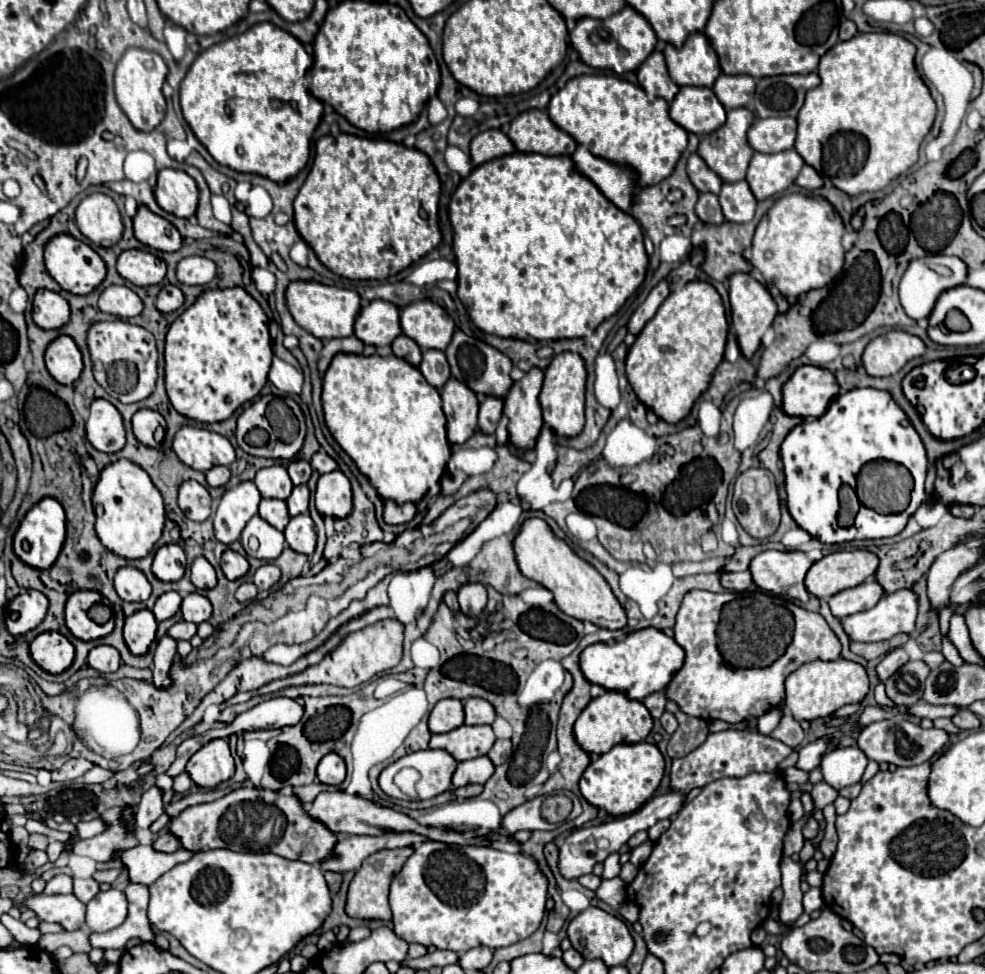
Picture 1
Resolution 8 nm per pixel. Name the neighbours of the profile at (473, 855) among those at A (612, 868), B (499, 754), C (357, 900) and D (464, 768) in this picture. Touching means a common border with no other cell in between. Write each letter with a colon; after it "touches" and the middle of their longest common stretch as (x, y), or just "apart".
A: apart
B: apart
C: touches (392, 881)
D: apart

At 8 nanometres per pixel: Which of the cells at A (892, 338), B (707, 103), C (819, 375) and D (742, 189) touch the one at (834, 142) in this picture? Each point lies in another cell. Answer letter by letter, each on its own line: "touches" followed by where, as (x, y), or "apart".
A: apart
B: apart
C: apart
D: apart

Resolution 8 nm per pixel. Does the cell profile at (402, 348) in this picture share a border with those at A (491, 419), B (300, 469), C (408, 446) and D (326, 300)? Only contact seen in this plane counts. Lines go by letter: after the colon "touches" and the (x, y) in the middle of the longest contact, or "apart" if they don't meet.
A: apart
B: apart
C: touches (403, 358)
D: apart

